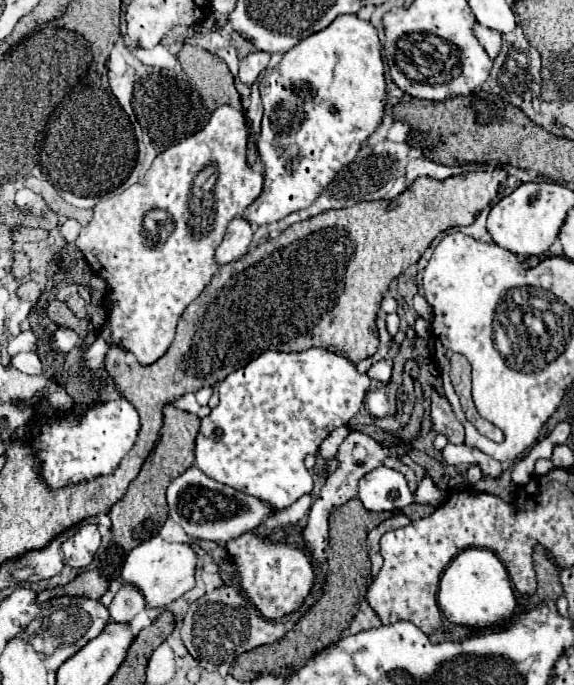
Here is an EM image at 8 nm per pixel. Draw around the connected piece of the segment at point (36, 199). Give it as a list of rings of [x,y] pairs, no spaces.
[[[21,187],[17,193],[15,193],[15,203],[21,211],[25,213],[31,213],[31,215],[43,215],[43,211],[47,209],[45,201],[41,195],[33,193],[31,189],[27,187]]]

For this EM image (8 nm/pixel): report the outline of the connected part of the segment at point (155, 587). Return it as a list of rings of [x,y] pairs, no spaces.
[[[155,535],[129,553],[123,567],[123,581],[133,581],[133,585],[145,593],[145,599],[151,607],[163,607],[195,587],[195,567],[197,551],[193,545],[169,543],[163,537]]]

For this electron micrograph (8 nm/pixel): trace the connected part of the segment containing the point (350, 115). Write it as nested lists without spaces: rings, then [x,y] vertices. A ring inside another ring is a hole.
[[[357,15],[337,17],[329,29],[313,33],[313,37],[289,49],[271,75],[261,79],[259,87],[265,113],[257,149],[265,165],[265,181],[261,195],[245,209],[245,219],[251,225],[269,225],[299,209],[307,209],[337,179],[337,173],[357,157],[363,141],[381,125],[387,85],[377,29]]]

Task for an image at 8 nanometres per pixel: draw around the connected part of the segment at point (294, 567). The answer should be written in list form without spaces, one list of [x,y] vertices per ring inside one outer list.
[[[245,533],[239,539],[229,541],[225,549],[237,563],[241,577],[241,591],[247,595],[247,599],[259,609],[259,613],[265,619],[277,621],[303,605],[315,581],[313,565],[305,551],[295,549],[287,543],[277,543],[277,545],[267,543],[265,539],[255,537],[253,533]]]

